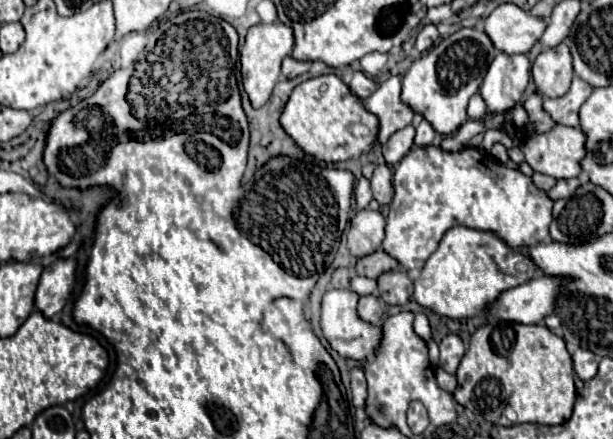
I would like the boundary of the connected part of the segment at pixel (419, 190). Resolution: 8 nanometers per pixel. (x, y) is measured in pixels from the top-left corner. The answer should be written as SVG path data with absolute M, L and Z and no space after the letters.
M439 145L413 147L401 159L399 169L395 169L393 189L395 189L395 197L393 203L389 205L383 249L389 255L393 255L403 269L421 269L429 259L429 255L437 249L445 231L449 231L455 225L463 225L479 231L491 229L515 249L519 247L529 249L549 237L551 207L553 207L549 195L543 189L537 189L531 177L523 175L517 169L505 167L503 163L497 163L495 159L491 159L489 155L473 147L465 147L457 153L443 151Z

